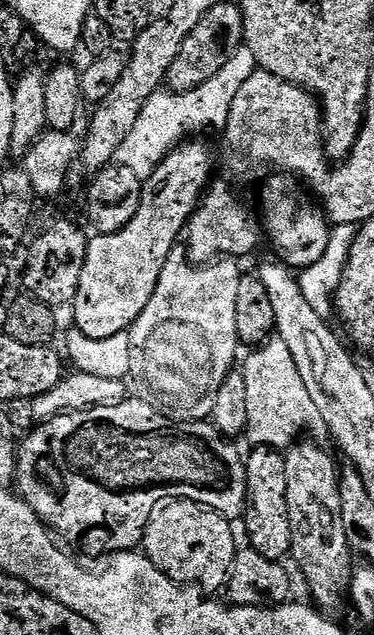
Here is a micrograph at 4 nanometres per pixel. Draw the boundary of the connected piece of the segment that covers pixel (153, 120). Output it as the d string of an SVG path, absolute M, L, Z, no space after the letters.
M239 47L232 55L232 59L228 59L228 63L220 67L218 74L200 87L187 93L173 91L153 93L142 109L142 116L136 119L136 125L132 127L130 133L123 139L122 145L119 146L117 160L134 173L146 175L153 171L187 134L197 134L194 133L197 129L222 131L228 123L228 111L232 111L232 99L236 99L240 87L244 87L244 83L248 83L248 79L255 72L252 51Z

